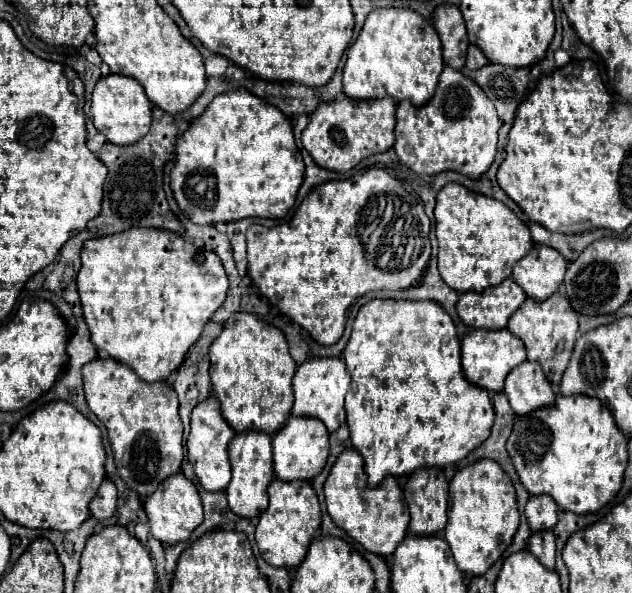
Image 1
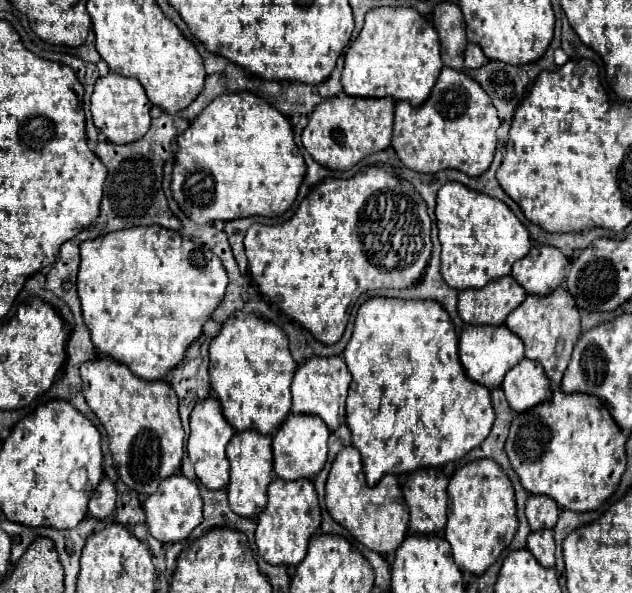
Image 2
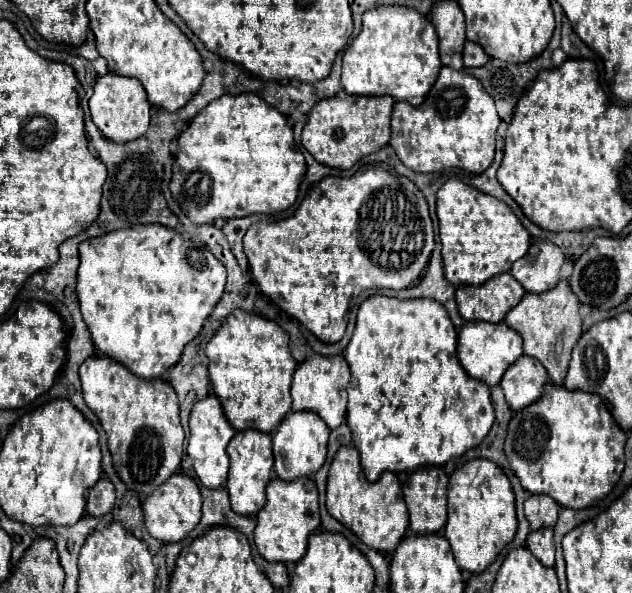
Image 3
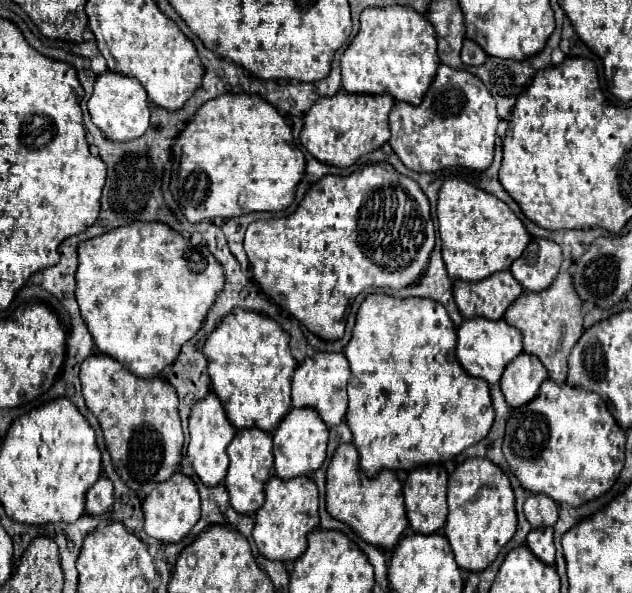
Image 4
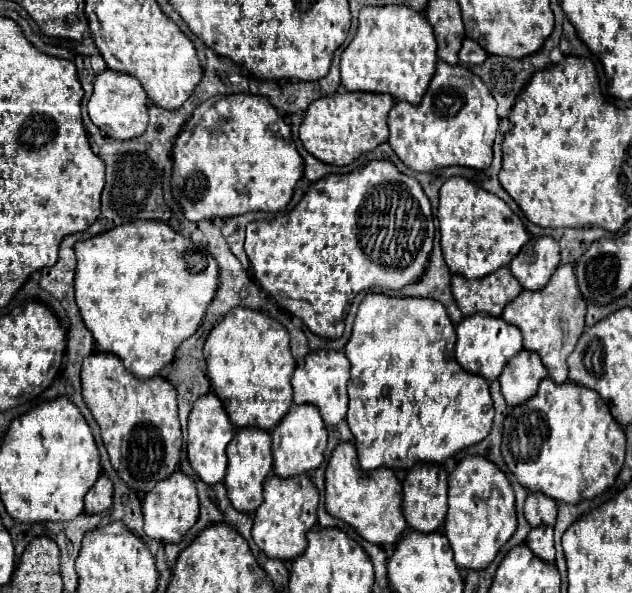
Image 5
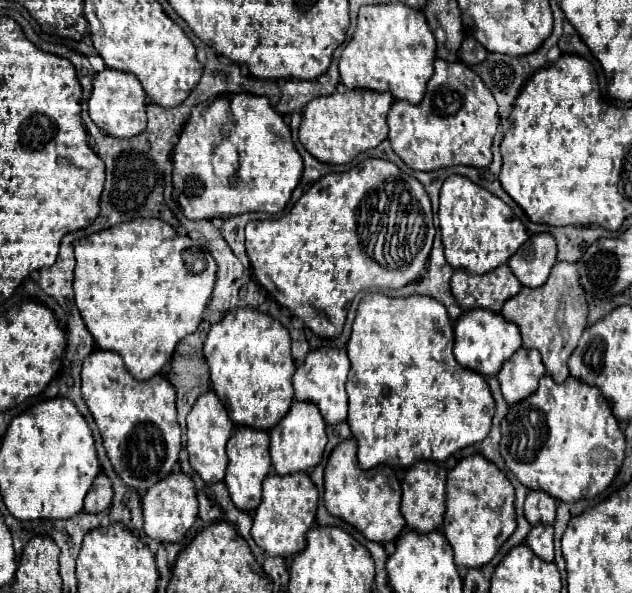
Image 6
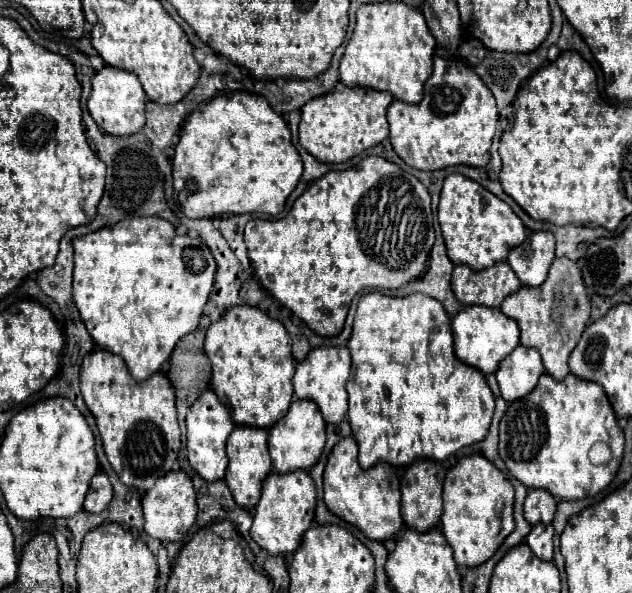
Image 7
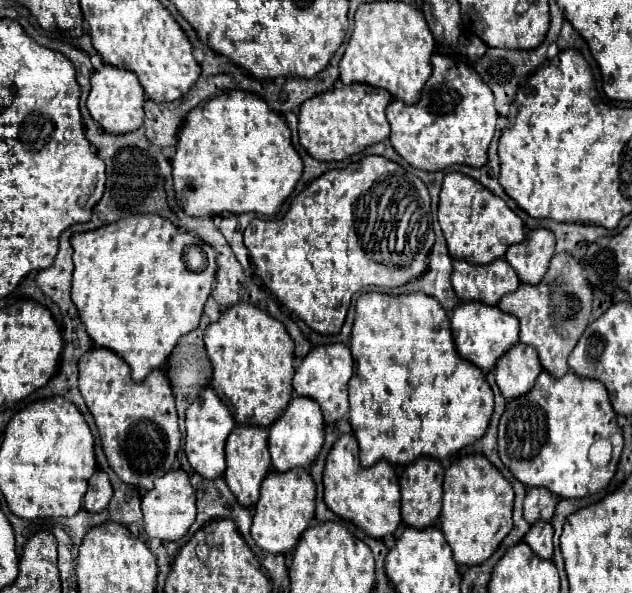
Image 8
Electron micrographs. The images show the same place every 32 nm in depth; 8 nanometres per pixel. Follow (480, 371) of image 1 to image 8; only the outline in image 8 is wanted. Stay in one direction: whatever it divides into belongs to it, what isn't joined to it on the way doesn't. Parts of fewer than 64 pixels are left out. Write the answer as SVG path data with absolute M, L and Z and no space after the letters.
M460 304L456 306L456 312L452 312L452 334L460 358L478 366L482 372L490 372L494 370L496 360L518 344L518 320L500 308L486 304Z

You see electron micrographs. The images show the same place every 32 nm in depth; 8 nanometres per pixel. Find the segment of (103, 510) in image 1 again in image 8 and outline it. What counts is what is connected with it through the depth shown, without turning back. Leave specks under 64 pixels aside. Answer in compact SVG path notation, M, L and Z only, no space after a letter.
M98 470L92 476L90 484L88 484L88 492L84 496L84 508L88 512L102 512L108 506L110 498L112 498L110 480L108 480L108 476L102 470Z

